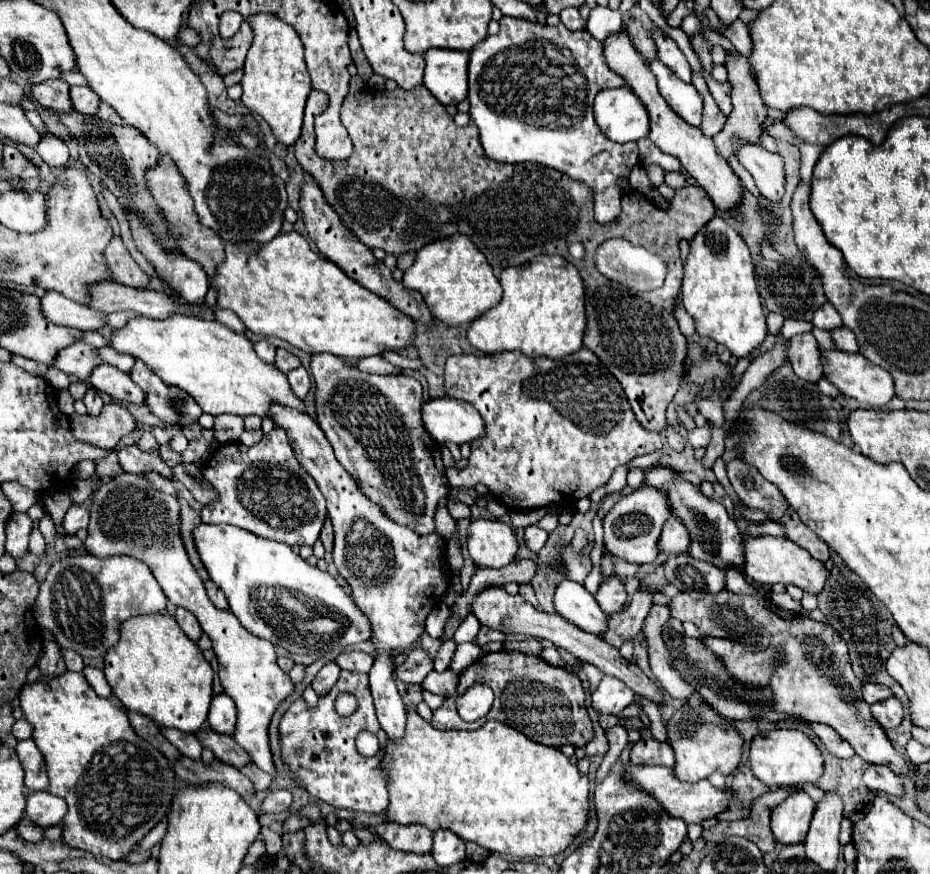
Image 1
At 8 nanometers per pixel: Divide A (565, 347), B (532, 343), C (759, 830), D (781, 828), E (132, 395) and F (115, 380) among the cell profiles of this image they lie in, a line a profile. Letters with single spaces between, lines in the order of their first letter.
A B
C
D
E F

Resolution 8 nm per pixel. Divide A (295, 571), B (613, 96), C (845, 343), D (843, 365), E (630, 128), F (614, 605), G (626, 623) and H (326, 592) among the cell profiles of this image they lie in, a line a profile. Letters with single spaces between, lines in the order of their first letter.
A H
B E
C
D
F
G

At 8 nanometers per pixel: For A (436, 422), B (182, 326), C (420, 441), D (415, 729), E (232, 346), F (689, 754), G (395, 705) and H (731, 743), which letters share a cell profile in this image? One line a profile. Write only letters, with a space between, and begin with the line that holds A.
A
B E
C
D
F H
G

